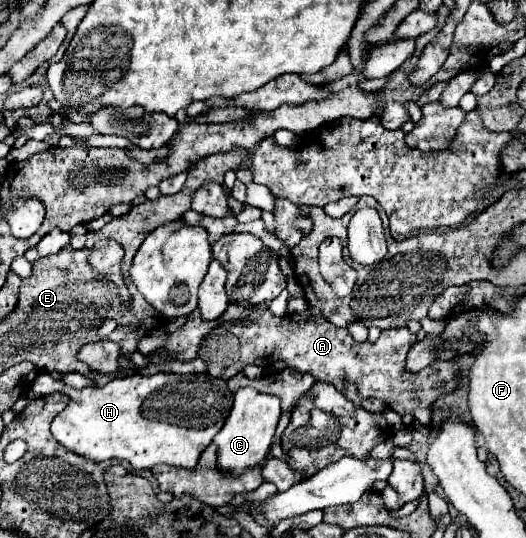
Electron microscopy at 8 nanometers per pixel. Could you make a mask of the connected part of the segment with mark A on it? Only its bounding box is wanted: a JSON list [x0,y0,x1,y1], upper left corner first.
[199,307,457,425]

